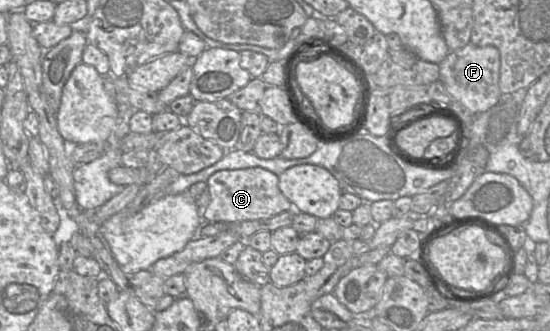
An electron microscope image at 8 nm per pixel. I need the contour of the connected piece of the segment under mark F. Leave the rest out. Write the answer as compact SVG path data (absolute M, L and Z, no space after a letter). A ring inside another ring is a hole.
M469 43L460 49L449 51L438 66L439 81L446 91L473 114L489 111L501 100L500 52L496 47L479 47Z

